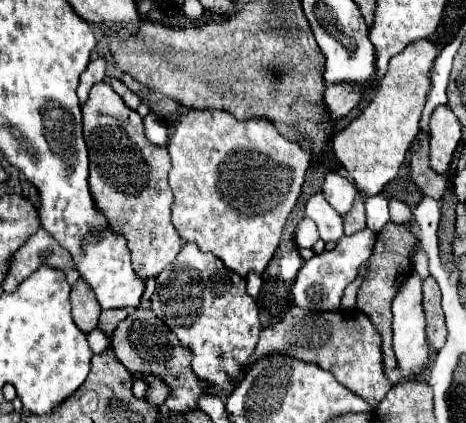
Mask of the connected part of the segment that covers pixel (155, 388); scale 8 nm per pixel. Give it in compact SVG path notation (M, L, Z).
M132 374L132 378L134 380L142 380L142 382L146 382L146 386L148 386L148 390L146 390L146 402L150 402L150 404L156 404L156 406L162 406L164 402L166 402L166 398L170 396L170 386L162 380L162 378L158 378L158 376L154 376L154 374Z

